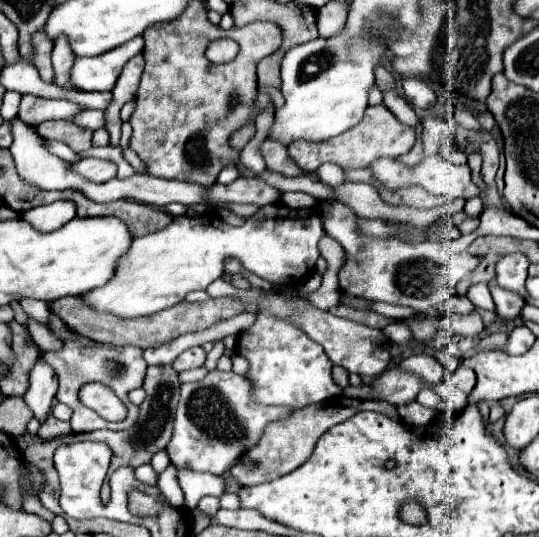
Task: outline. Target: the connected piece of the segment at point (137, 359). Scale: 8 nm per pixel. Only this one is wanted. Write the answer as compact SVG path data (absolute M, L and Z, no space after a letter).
M51 315L51 325L55 325L55 333L65 341L65 347L61 351L49 351L49 353L43 353L41 357L55 369L57 373L57 379L59 379L59 391L55 395L55 399L59 403L67 403L67 405L77 405L79 399L77 399L77 391L81 385L85 383L91 383L91 381L97 381L97 383L103 383L107 387L111 387L117 397L127 405L129 409L129 415L125 421L121 423L107 423L103 421L101 427L107 427L111 431L123 431L123 429L129 429L137 423L139 419L139 407L133 405L127 397L127 393L131 389L137 389L143 385L143 377L145 377L145 369L147 369L147 363L143 359L143 353L139 347L133 347L133 345L123 345L123 347L113 347L113 345L107 345L107 343L95 343L87 337L81 337L77 335L75 331L71 331L69 327L65 327L65 323L61 319L55 319L55 315Z

